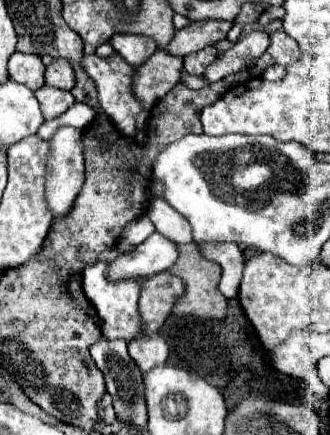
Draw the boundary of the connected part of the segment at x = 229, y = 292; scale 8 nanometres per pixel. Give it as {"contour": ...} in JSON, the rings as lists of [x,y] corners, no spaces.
{"contour":[[[211,241],[199,245],[199,251],[205,259],[215,261],[223,269],[223,277],[219,283],[219,291],[227,297],[233,299],[237,297],[237,287],[241,281],[241,271],[243,271],[243,253],[235,243],[227,241]]]}

